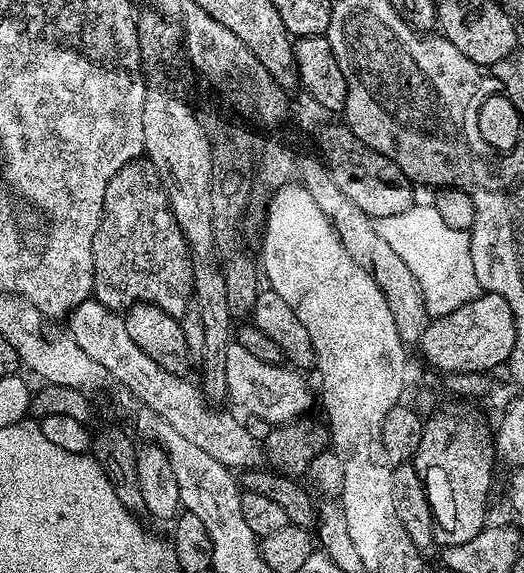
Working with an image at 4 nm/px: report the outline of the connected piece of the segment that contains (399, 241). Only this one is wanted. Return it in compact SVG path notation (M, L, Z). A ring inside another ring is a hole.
M415 203L404 214L383 216L377 225L380 235L404 258L404 266L412 270L422 291L426 311L431 317L447 316L452 310L460 310L468 302L480 295L476 282L476 270L472 270L472 246L470 233L452 230L441 220L433 203Z

